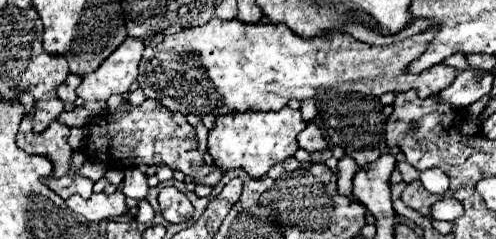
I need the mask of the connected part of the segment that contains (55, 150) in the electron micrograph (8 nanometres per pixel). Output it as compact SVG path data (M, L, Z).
M26 113L16 141L18 147L24 149L30 155L46 155L48 159L52 159L54 163L54 177L62 177L68 173L70 169L70 155L72 149L68 147L68 135L70 135L70 127L60 123L60 121L52 121L46 131L42 133L34 133L32 131L32 113Z

